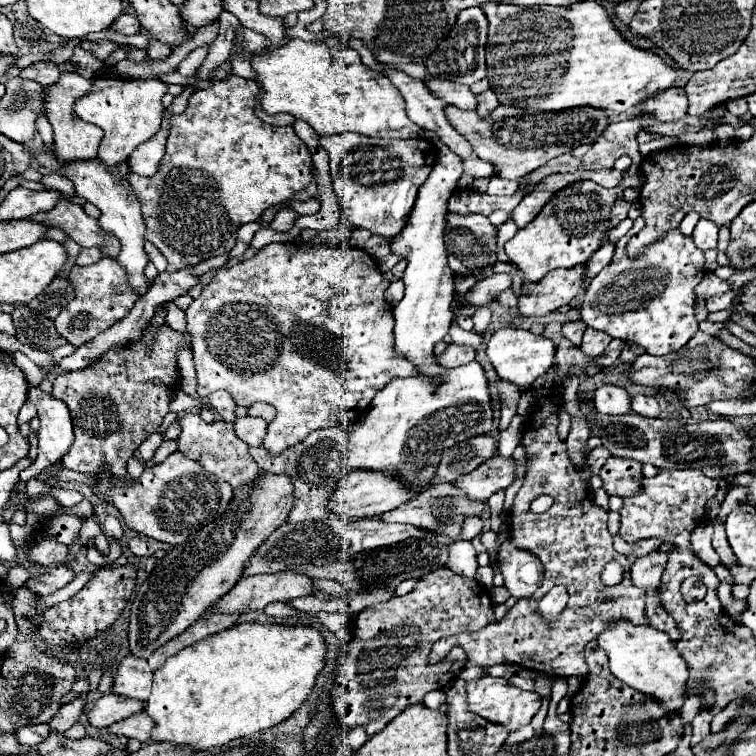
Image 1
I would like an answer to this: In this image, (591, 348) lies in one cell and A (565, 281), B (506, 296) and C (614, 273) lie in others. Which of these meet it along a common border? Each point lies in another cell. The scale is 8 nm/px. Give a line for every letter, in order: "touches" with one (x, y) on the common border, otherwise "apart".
A: apart
B: apart
C: touches (601, 331)

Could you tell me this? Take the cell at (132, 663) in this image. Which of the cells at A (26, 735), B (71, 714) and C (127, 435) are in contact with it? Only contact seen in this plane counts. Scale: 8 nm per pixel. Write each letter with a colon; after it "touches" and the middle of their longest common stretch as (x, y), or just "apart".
A: apart
B: apart
C: apart

